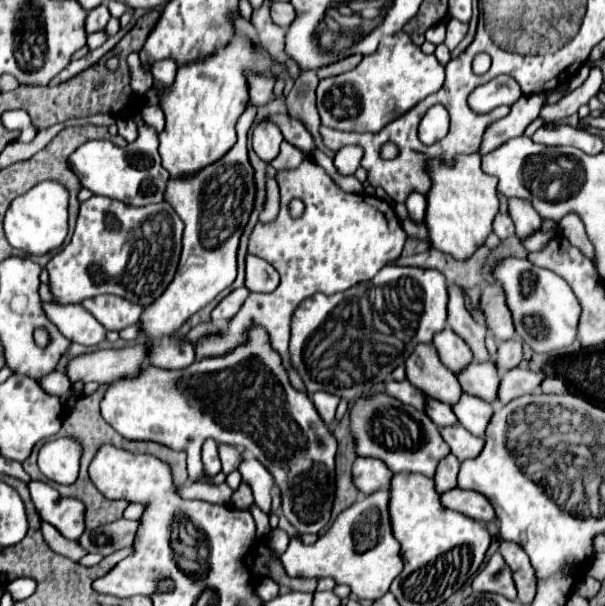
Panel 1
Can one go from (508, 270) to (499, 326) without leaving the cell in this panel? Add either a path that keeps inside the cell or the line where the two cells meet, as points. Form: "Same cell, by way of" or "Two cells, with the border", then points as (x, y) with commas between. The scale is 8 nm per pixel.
Two cells, with the border (494, 280), (502, 285), (502, 290), (505, 290), (506, 302), (507, 305), (509, 305), (510, 314), (513, 314), (516, 337)

